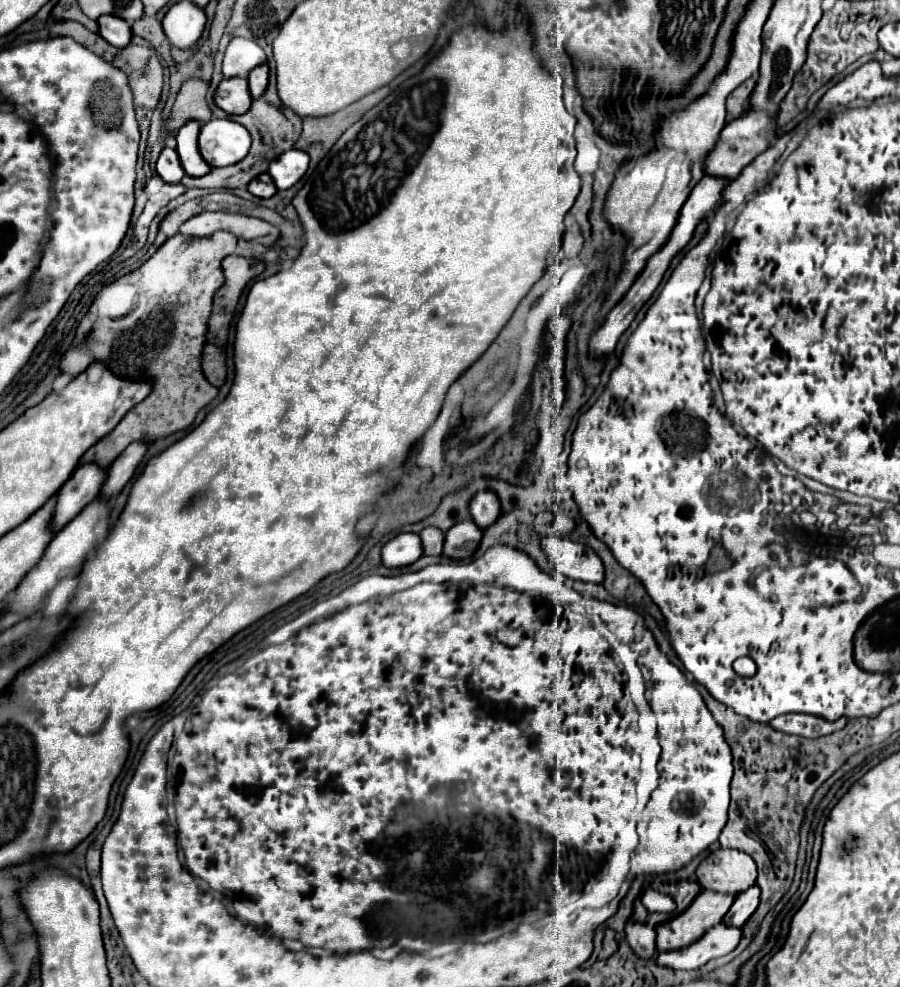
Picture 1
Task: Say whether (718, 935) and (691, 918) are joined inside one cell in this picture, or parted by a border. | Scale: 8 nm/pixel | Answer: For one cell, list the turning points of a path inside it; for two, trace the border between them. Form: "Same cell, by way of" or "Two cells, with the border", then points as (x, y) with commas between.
Two cells, with the border (657, 954), (671, 950), (680, 950), (685, 946), (690, 946), (695, 943), (696, 939), (701, 938), (709, 928), (723, 921)

